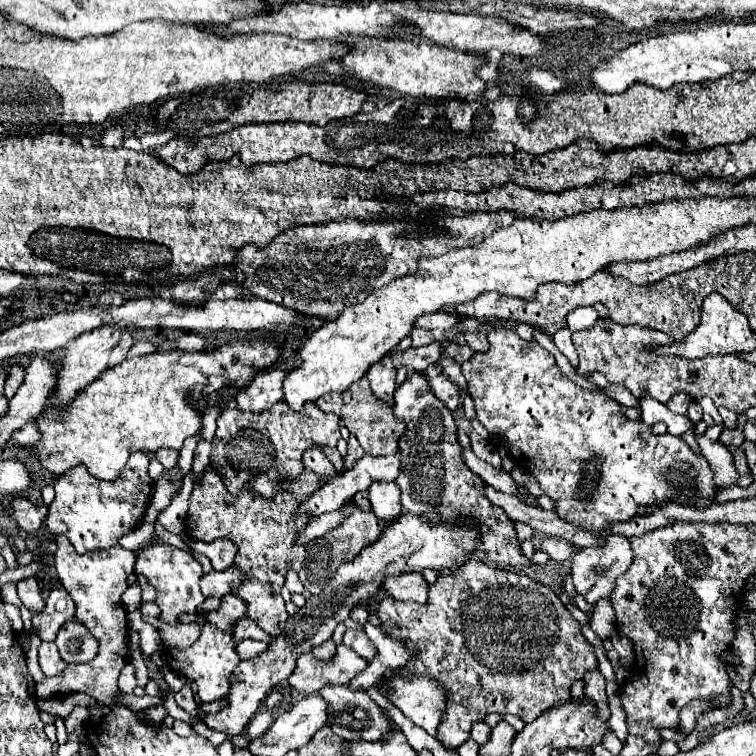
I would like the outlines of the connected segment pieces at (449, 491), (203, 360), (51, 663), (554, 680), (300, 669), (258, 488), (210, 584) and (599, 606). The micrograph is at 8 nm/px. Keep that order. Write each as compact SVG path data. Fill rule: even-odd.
M422 373L410 375L396 389L394 415L406 425L402 437L398 439L402 469L396 479L396 485L402 491L400 503L408 513L424 517L436 525L480 525L480 529L484 529L482 549L488 561L496 563L498 567L526 567L530 564L546 564L551 560L542 551L537 551L537 557L524 557L516 537L514 521L508 519L502 507L496 507L486 497L486 483L466 467L462 459L462 445L458 443L458 427L452 419L452 413L448 411L448 407L442 407L442 403L434 397L430 387L426 387L426 377Z
M256 341L230 343L200 353L170 349L124 359L78 393L78 399L74 399L64 413L54 411L52 407L44 411L38 419L42 439L38 447L32 447L32 457L36 457L42 467L56 477L70 467L84 463L94 477L112 481L120 475L130 453L154 453L160 447L178 451L186 437L202 431L204 411L196 409L194 397L202 397L210 375L224 375L230 383L220 391L206 395L206 409L232 399L236 389L246 391L246 387L262 371L270 369L282 353L284 349L280 341Z
M42 643L38 647L38 661L46 677L56 677L68 667L68 663L60 657L56 649L56 643Z
M468 561L456 571L438 573L438 581L430 585L428 601L424 605L384 597L376 615L382 621L384 633L412 651L410 661L398 671L388 671L378 687L386 691L396 677L430 677L440 683L446 691L446 709L436 739L450 751L456 751L456 747L468 741L472 725L484 721L490 713L512 713L522 717L524 723L530 723L542 715L542 711L568 703L572 683L582 679L586 671L598 669L598 657L594 655L594 647L582 635L580 623L548 585L536 583L516 571L490 567L482 561Z
M340 645L332 661L318 661L312 653L300 655L288 683L300 693L318 693L326 683L348 683L362 669L366 669L366 661Z
M284 401L276 403L274 407L262 413L246 413L240 409L226 407L220 413L218 423L220 427L216 429L216 437L212 443L218 443L216 439L224 443L226 459L220 459L220 463L215 463L215 469L219 467L228 479L229 476L235 478L236 475L236 491L228 491L232 495L238 495L240 489L248 485L248 489L254 489L262 497L272 499L278 493L280 485L292 483L302 475L304 451L312 449L314 445L336 447L340 439L338 417L334 413L320 411L314 401L306 403L302 411L290 409ZM226 463L230 463L230 467Z
M230 565L230 567L224 569L224 571L206 573L206 575L202 577L200 587L202 587L202 593L204 593L206 597L214 597L214 595L216 595L216 597L224 597L224 595L232 593L234 589L238 589L238 587L244 583L244 579L246 579L246 575L242 573L242 569Z
M604 597L596 603L592 613L592 629L602 641L610 639L610 633L614 629L614 607L610 597Z

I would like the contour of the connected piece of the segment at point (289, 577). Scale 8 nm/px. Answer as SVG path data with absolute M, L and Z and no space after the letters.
M289 570L286 575L284 585L288 587L291 593L303 593L304 586L302 585L298 573L294 570Z

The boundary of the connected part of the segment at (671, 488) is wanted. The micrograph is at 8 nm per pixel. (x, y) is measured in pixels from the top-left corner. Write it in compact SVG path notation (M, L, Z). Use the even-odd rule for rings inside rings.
M492 331L488 333L488 343L490 349L486 353L474 355L462 363L468 393L476 407L476 419L490 435L496 435L506 443L509 453L522 467L532 471L544 495L556 501L558 515L564 521L586 529L592 535L602 535L610 525L630 521L640 505L662 503L668 499L692 503L704 497L710 499L718 493L706 459L690 451L682 437L670 433L654 435L646 423L626 419L620 413L618 403L604 391L580 389L562 375L554 357L538 343L520 339L516 331Z

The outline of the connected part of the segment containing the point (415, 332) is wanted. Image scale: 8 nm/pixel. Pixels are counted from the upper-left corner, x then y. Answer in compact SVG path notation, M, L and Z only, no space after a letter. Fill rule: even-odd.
M414 328L410 334L411 337L411 347L422 347L431 344L434 342L434 337L430 331Z

